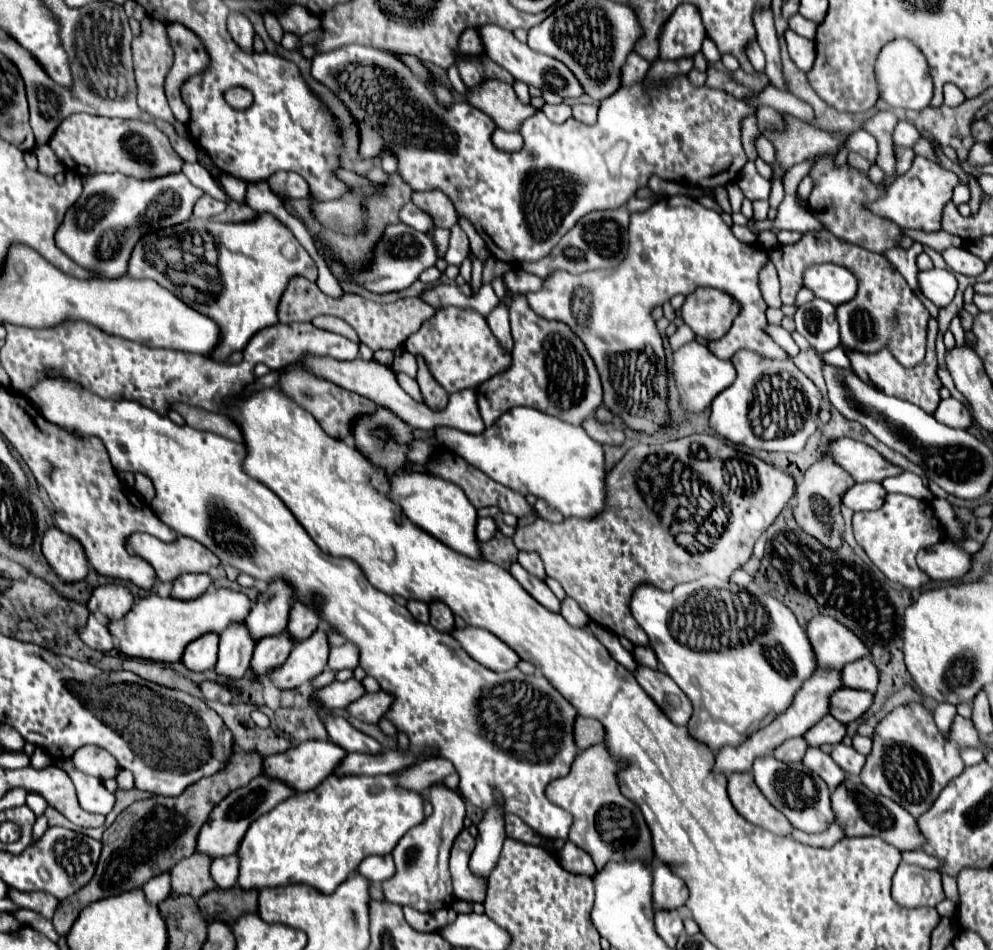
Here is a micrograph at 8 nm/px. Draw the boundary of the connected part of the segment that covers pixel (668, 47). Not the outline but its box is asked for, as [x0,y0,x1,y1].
[659,4,705,60]

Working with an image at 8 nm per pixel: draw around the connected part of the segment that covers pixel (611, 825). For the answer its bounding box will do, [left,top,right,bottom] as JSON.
[545,744,651,870]

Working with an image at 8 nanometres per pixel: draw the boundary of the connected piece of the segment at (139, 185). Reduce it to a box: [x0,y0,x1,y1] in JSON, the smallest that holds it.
[55,172,203,278]

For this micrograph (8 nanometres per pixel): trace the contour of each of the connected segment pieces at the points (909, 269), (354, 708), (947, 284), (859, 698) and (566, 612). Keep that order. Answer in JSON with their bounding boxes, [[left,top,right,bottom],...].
[[885,244,923,290],[347,690,391,724],[919,270,957,308],[829,688,873,724],[561,598,589,628]]

